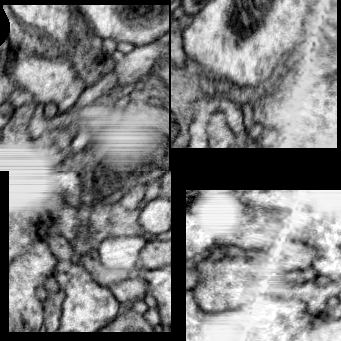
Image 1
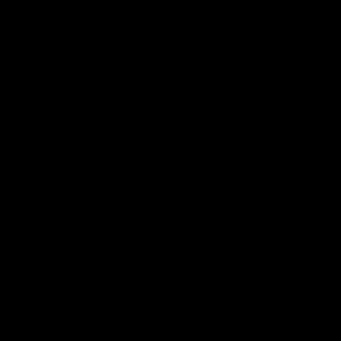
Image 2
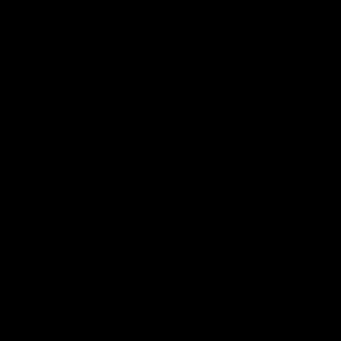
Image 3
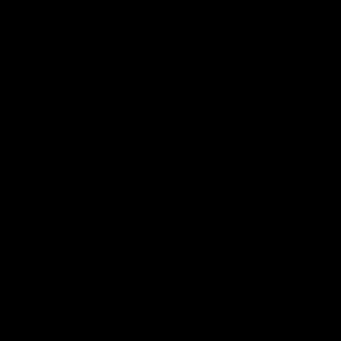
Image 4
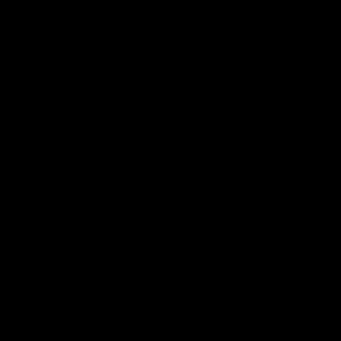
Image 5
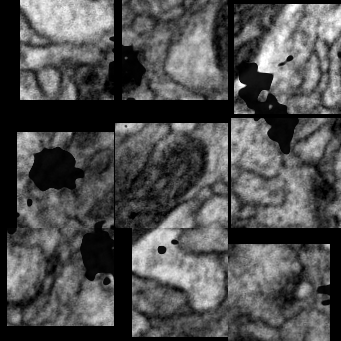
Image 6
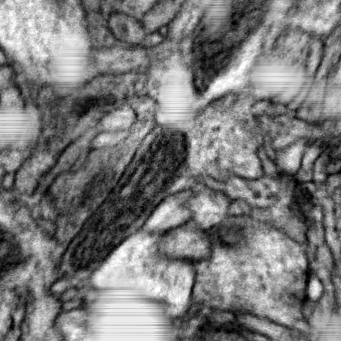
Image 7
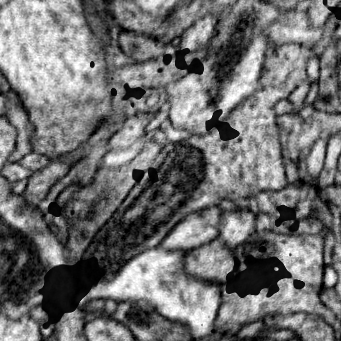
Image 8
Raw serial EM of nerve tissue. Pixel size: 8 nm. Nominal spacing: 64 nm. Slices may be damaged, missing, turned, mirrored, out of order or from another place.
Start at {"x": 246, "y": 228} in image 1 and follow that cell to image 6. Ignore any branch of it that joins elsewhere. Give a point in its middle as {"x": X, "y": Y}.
{"x": 253, "y": 190}

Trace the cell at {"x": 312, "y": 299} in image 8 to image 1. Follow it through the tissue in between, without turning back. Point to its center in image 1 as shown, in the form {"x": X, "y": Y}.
{"x": 237, "y": 284}

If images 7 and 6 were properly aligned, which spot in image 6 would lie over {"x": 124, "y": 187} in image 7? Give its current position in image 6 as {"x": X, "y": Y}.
{"x": 138, "y": 189}

